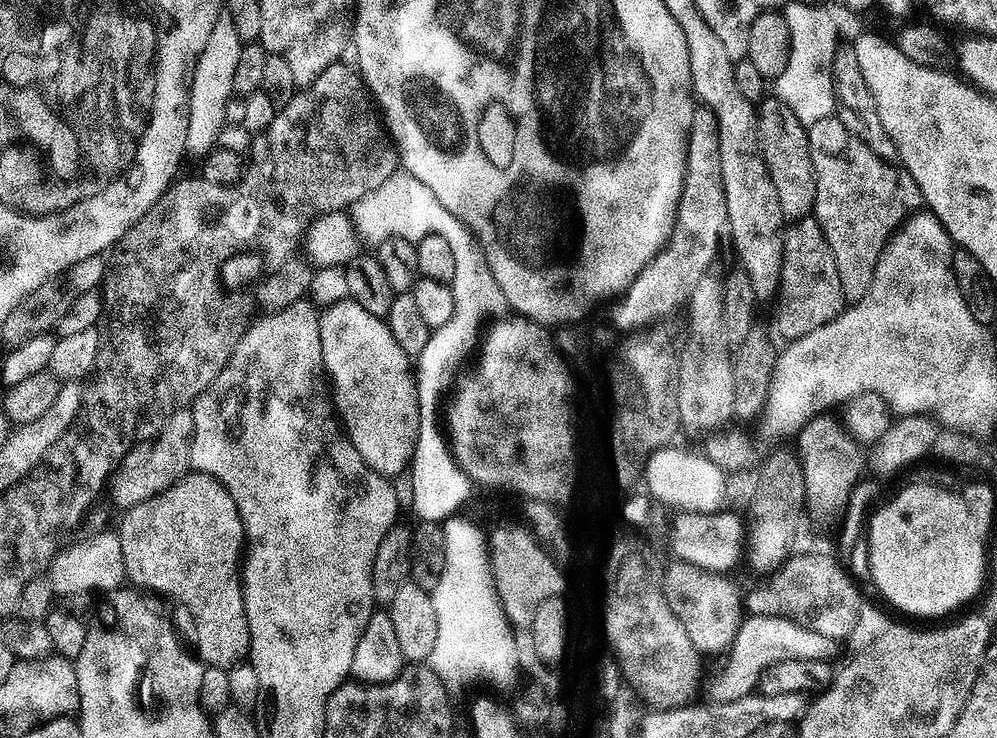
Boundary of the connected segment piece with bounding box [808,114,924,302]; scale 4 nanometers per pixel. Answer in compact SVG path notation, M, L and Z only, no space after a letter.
M825 114L808 128L808 141L816 170L814 216L826 234L826 242L830 242L830 250L834 250L834 262L838 262L838 276L842 278L845 301L855 302L866 298L876 263L888 245L888 239L924 204L924 196L920 193L918 182L914 182L914 178L903 166L884 160L857 133L855 136L838 117L832 115Z

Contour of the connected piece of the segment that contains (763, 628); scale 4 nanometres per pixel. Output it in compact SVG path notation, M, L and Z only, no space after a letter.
M749 615L740 625L736 640L732 643L728 665L724 668L724 680L728 683L727 695L733 700L751 696L757 691L760 675L770 666L787 660L831 661L838 648L837 641L826 638L801 624L795 624L787 616Z

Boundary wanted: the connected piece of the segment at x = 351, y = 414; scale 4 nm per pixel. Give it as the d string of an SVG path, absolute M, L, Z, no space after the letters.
M343 300L319 313L320 342L324 371L330 381L330 395L334 411L342 425L348 441L362 456L362 462L380 476L396 478L400 471L412 463L416 449L416 438L420 435L420 403L416 397L416 378L410 367L410 358L394 342L387 319L362 310L358 302Z

